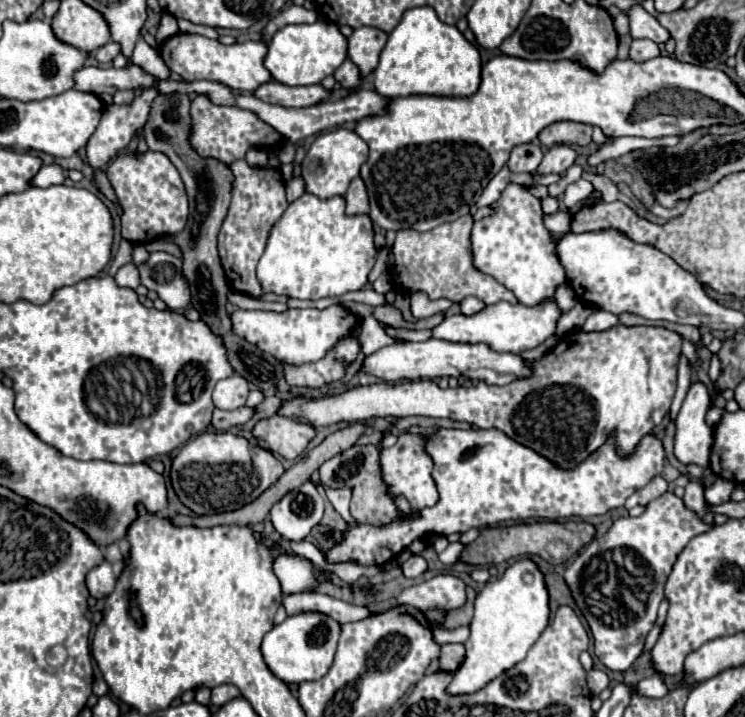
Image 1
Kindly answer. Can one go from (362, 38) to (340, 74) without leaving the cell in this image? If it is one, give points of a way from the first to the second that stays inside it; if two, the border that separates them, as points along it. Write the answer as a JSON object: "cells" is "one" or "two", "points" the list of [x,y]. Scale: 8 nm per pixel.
{"cells":"two","points":[[348,58],[351,59],[351,61],[353,61],[353,63],[355,63],[357,67],[359,67],[359,69],[361,70],[362,78],[364,79]]}

